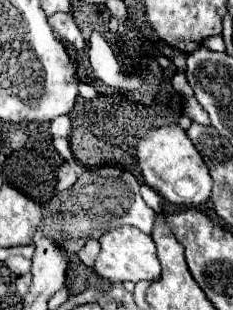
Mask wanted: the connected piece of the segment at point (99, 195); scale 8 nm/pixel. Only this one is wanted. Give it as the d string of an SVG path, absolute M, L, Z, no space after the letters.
M99 166L87 168L77 182L67 192L57 192L47 204L43 214L43 234L53 240L65 256L79 252L85 244L85 238L101 238L107 230L119 226L135 226L141 232L149 234L155 222L155 212L143 202L139 194L137 178L123 166Z

